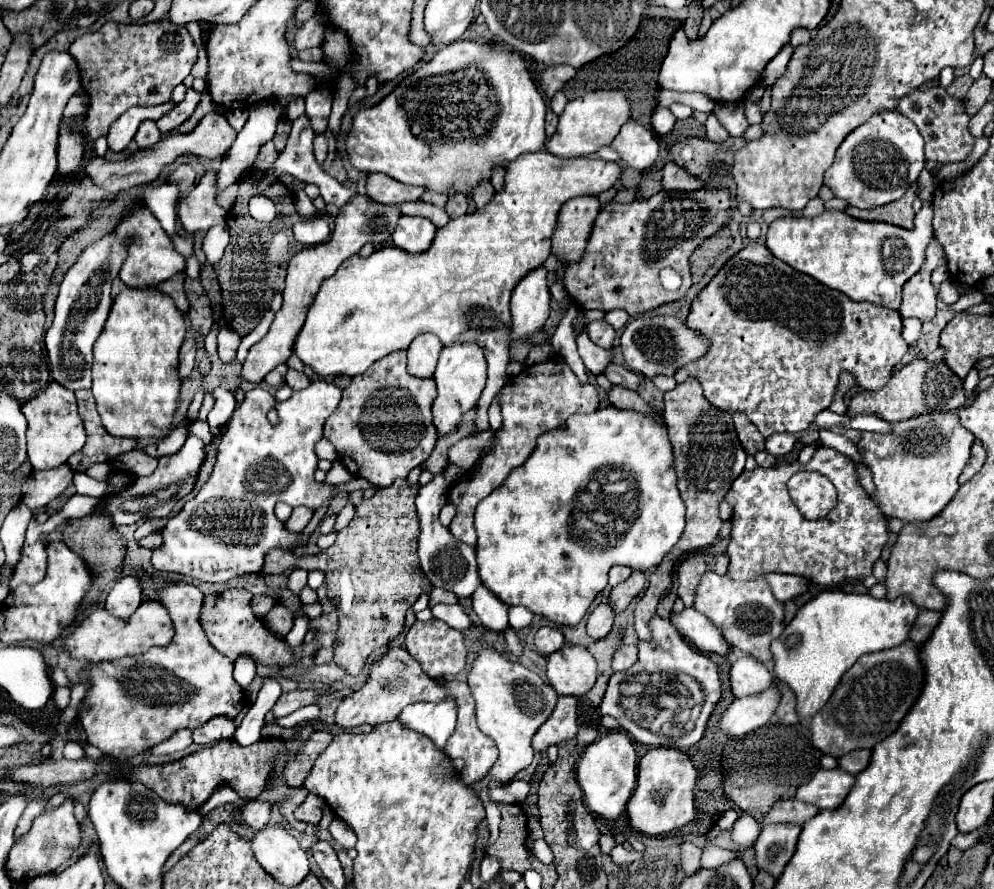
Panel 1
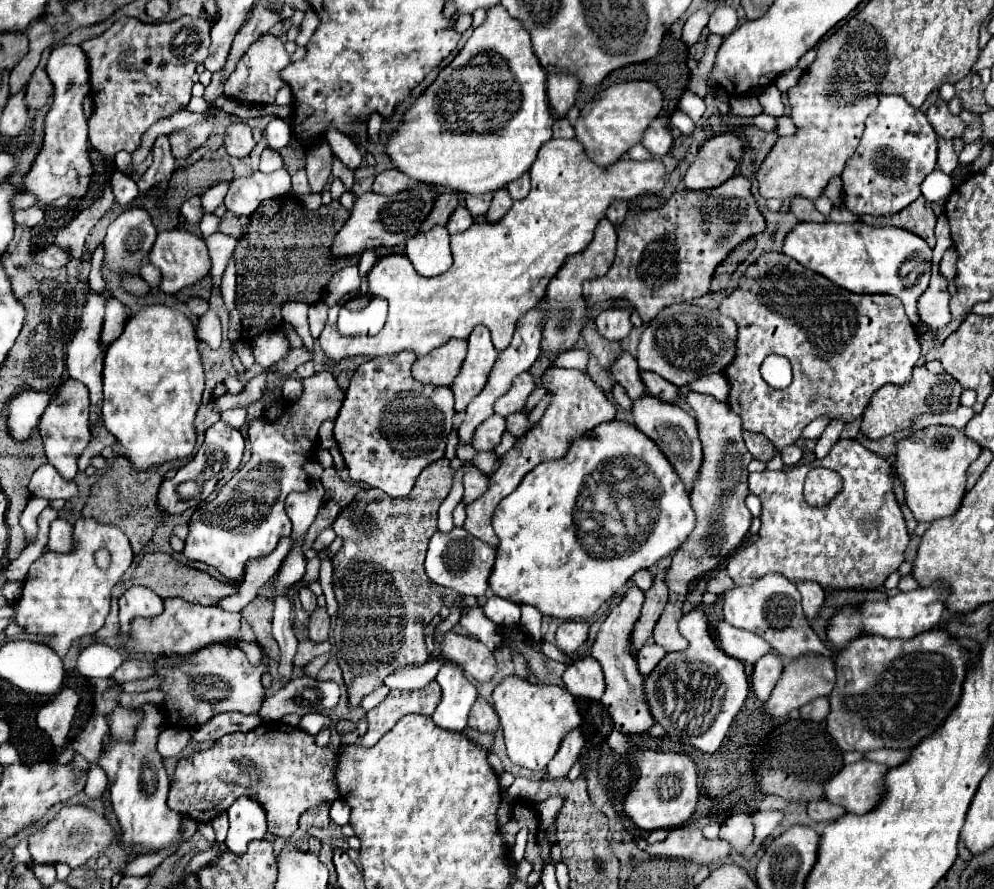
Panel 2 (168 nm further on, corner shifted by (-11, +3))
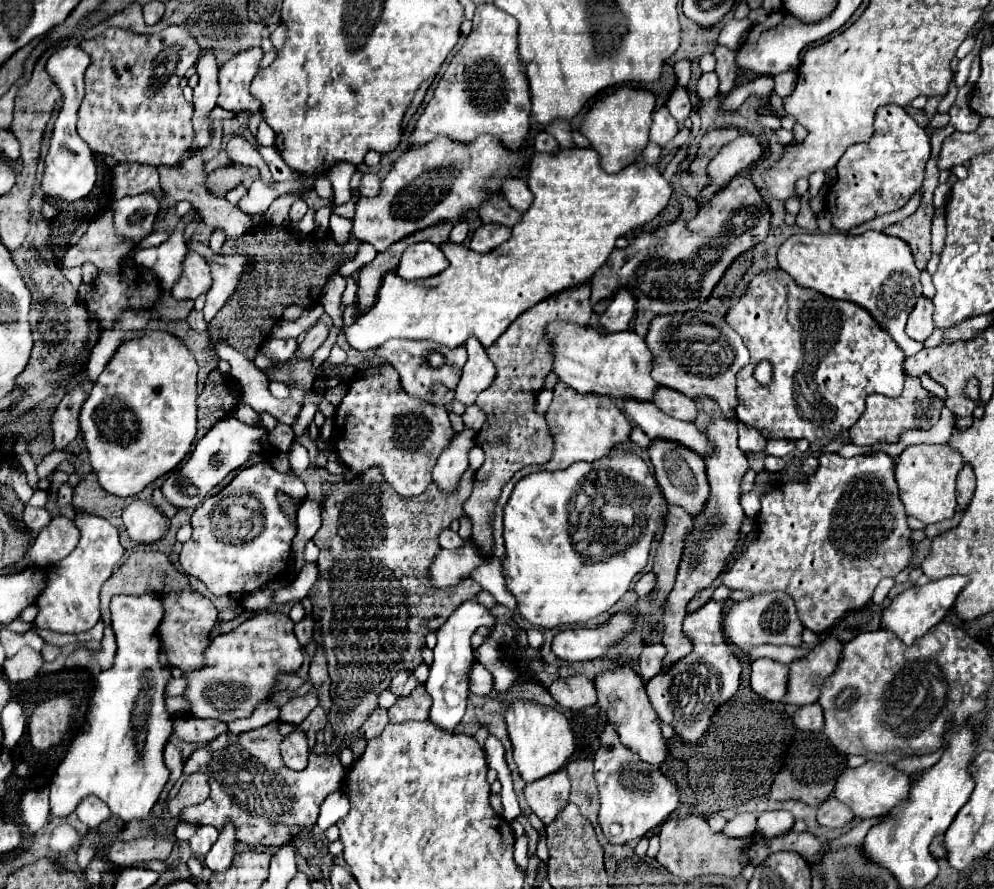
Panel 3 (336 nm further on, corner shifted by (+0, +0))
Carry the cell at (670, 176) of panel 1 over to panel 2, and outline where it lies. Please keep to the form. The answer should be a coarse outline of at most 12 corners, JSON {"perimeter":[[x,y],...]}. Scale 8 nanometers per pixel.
{"perimeter":[[710,137],[684,175],[692,191],[712,189],[736,173],[746,141]]}

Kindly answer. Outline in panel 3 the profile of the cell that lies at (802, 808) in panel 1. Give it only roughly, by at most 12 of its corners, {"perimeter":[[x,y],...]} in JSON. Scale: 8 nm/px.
{"perimeter":[[835,798],[817,810],[821,826],[839,828],[853,820],[849,808]]}

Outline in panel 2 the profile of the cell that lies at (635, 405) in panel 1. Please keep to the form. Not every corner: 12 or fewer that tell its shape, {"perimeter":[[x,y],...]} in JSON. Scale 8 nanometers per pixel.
{"perimeter":[[652,395],[634,401],[636,427],[692,491],[702,445],[696,419]]}

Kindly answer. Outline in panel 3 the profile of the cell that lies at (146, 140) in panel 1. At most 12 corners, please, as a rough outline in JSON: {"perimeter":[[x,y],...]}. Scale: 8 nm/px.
{"perimeter":[[197,240],[187,250],[201,254],[213,284],[203,308],[211,322],[235,290],[249,258],[217,254]]}

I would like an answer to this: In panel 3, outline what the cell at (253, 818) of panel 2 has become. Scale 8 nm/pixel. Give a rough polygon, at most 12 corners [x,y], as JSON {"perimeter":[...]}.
{"perimeter":[[229,822],[219,830],[207,852],[205,866],[227,870],[235,856],[237,828]]}

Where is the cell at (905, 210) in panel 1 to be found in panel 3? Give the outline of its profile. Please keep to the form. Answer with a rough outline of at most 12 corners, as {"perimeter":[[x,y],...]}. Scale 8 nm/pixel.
{"perimeter":[[927,162],[923,200],[915,214],[887,226],[905,240],[919,270],[931,258],[933,190],[937,162]]}

